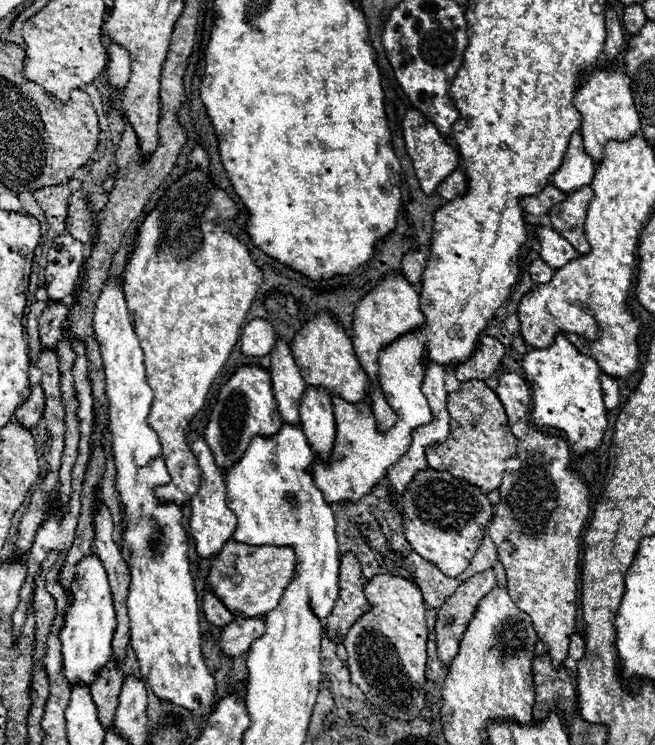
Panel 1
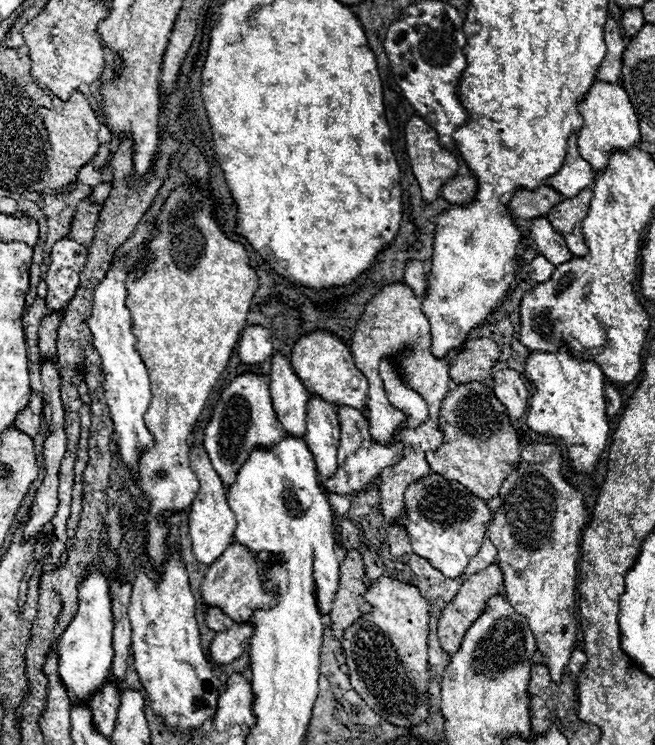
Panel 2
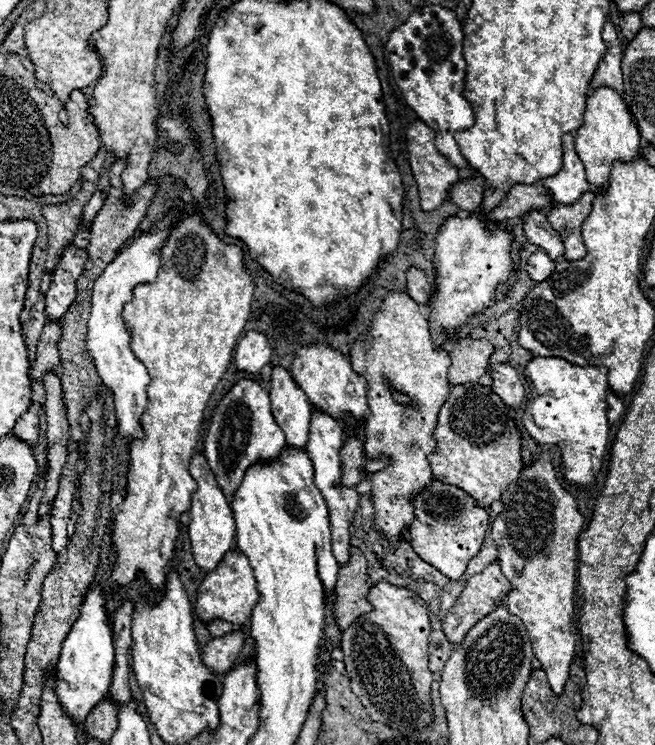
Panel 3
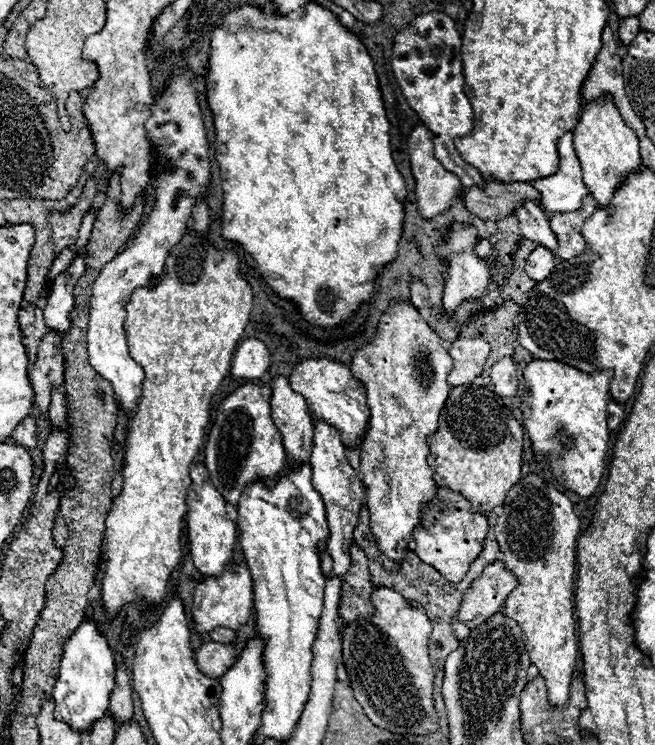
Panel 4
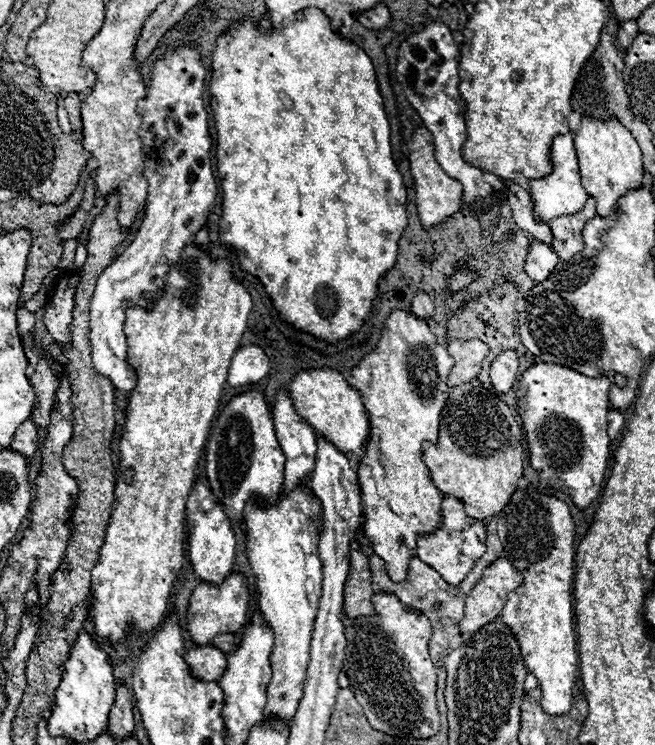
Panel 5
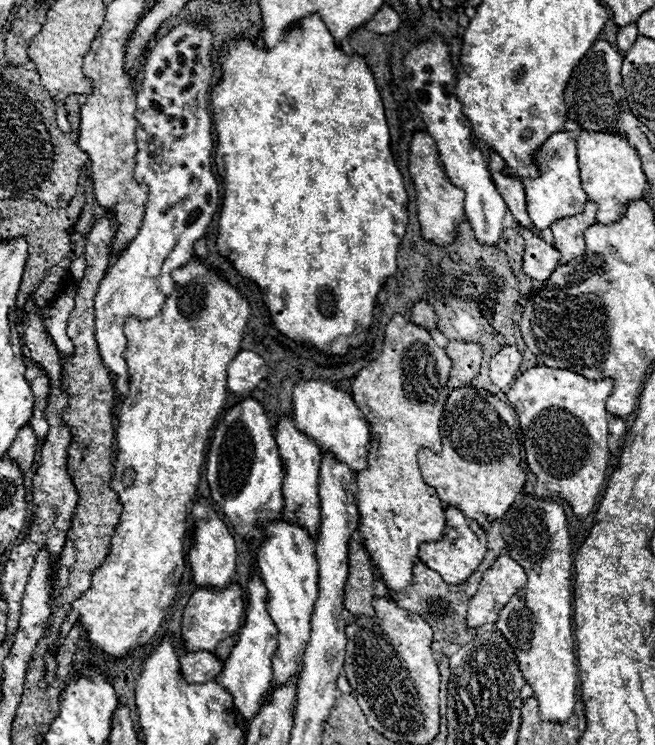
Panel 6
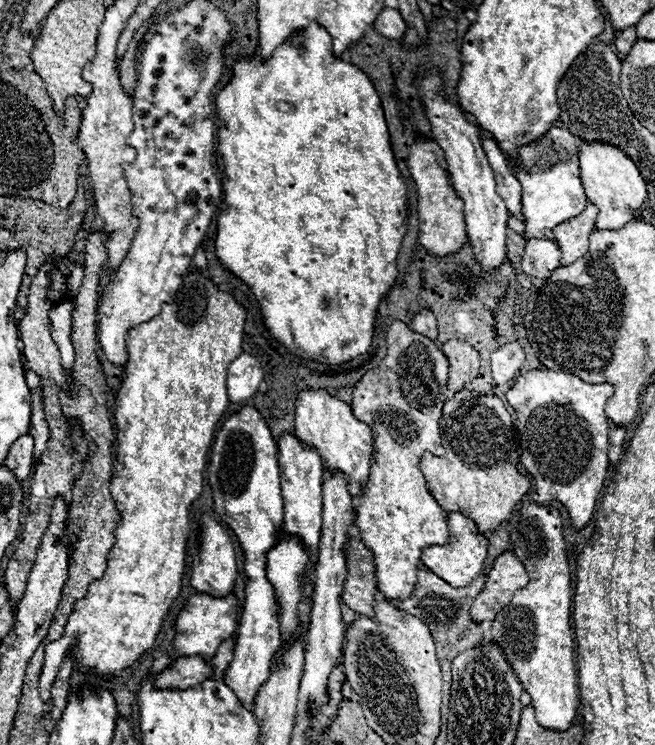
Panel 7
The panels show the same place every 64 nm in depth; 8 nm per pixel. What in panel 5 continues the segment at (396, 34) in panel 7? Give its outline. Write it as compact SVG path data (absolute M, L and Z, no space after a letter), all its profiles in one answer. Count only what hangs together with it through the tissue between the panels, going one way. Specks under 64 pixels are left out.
M378 4L378 6L374 6L372 10L356 16L356 20L358 20L362 26L366 26L366 28L378 30L378 28L384 28L384 26L390 24L390 12L388 12L386 6Z

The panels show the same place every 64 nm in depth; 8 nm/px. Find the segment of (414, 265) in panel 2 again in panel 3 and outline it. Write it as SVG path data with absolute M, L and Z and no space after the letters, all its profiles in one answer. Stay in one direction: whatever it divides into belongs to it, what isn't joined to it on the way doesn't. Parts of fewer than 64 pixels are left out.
M416 266L408 268L408 272L406 272L406 288L408 288L408 294L416 302L420 302L422 306L428 304L430 294L432 294L432 284L428 282L426 274L420 268L416 268Z

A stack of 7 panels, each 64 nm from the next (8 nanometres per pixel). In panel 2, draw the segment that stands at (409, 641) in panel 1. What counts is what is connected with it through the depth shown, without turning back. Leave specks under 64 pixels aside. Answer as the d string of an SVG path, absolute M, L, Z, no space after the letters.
M380 576L374 580L368 590L364 592L364 598L374 606L370 614L360 616L342 638L342 648L346 654L346 666L348 676L352 682L352 688L364 698L364 702L390 720L396 726L416 726L428 716L428 604L424 602L418 588L392 580L386 576Z

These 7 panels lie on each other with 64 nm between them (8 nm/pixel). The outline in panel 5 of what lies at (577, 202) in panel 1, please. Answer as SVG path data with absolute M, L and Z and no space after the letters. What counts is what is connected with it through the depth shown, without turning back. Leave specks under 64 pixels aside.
M590 198L586 202L586 206L572 214L572 216L560 216L560 218L554 218L548 226L554 234L554 252L558 254L560 260L570 260L572 256L576 256L578 252L584 250L584 240L582 240L582 230L586 226L586 222L590 218L596 216L596 202Z

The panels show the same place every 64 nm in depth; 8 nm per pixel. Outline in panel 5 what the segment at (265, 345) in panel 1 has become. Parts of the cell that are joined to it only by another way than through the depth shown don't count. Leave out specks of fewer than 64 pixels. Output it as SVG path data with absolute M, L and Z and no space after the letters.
M248 344L238 348L236 356L232 358L232 368L228 372L230 386L250 386L270 372L270 360L264 350L256 344Z

